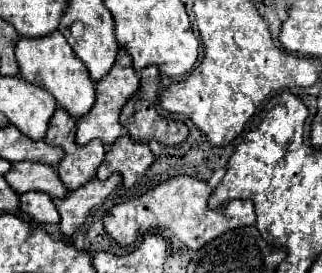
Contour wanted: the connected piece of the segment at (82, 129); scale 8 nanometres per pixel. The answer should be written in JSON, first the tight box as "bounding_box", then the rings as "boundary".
{"bounding_box":[77,49,139,147],"boundary":[[[119,49],[117,61],[113,65],[113,69],[95,83],[95,91],[97,91],[97,101],[93,105],[93,109],[87,113],[87,117],[79,119],[77,123],[77,143],[79,145],[87,145],[93,139],[101,139],[107,147],[113,145],[119,137],[121,137],[121,123],[119,123],[119,115],[123,105],[129,101],[129,97],[139,89],[139,75],[135,73],[135,69],[131,69],[131,55],[125,49]]]}

